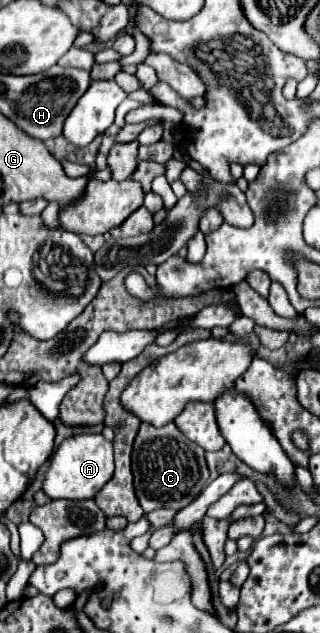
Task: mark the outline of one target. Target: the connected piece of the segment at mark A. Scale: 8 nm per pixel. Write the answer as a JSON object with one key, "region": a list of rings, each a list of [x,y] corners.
{"region":[[[80,433],[64,439],[52,455],[42,489],[50,499],[92,499],[114,475],[112,443],[102,435]]]}

